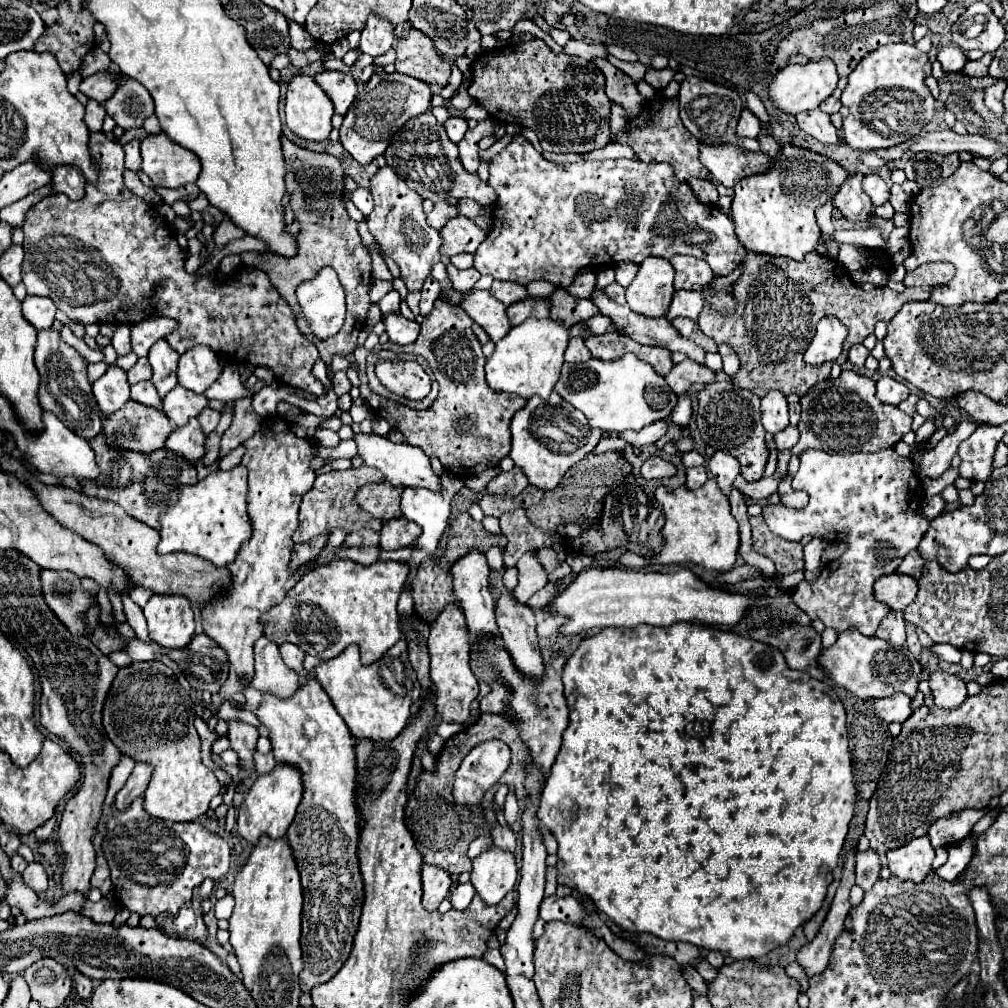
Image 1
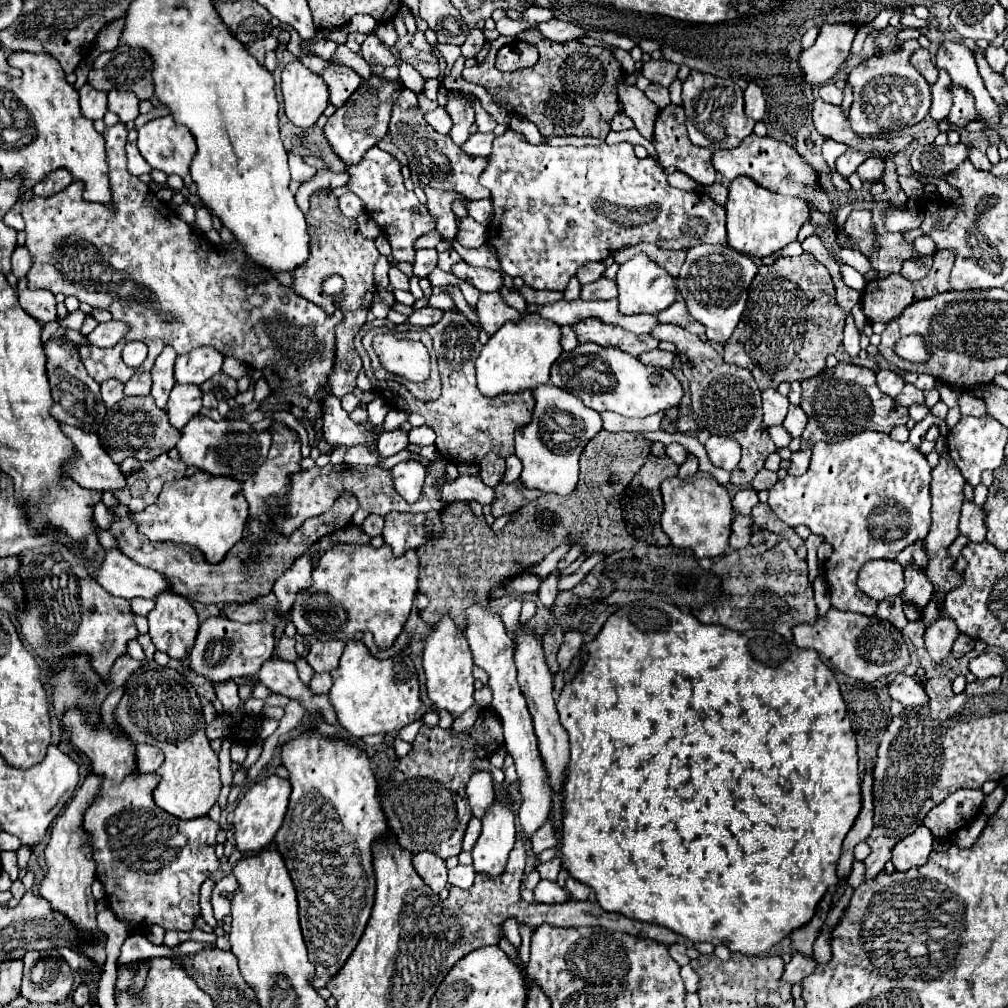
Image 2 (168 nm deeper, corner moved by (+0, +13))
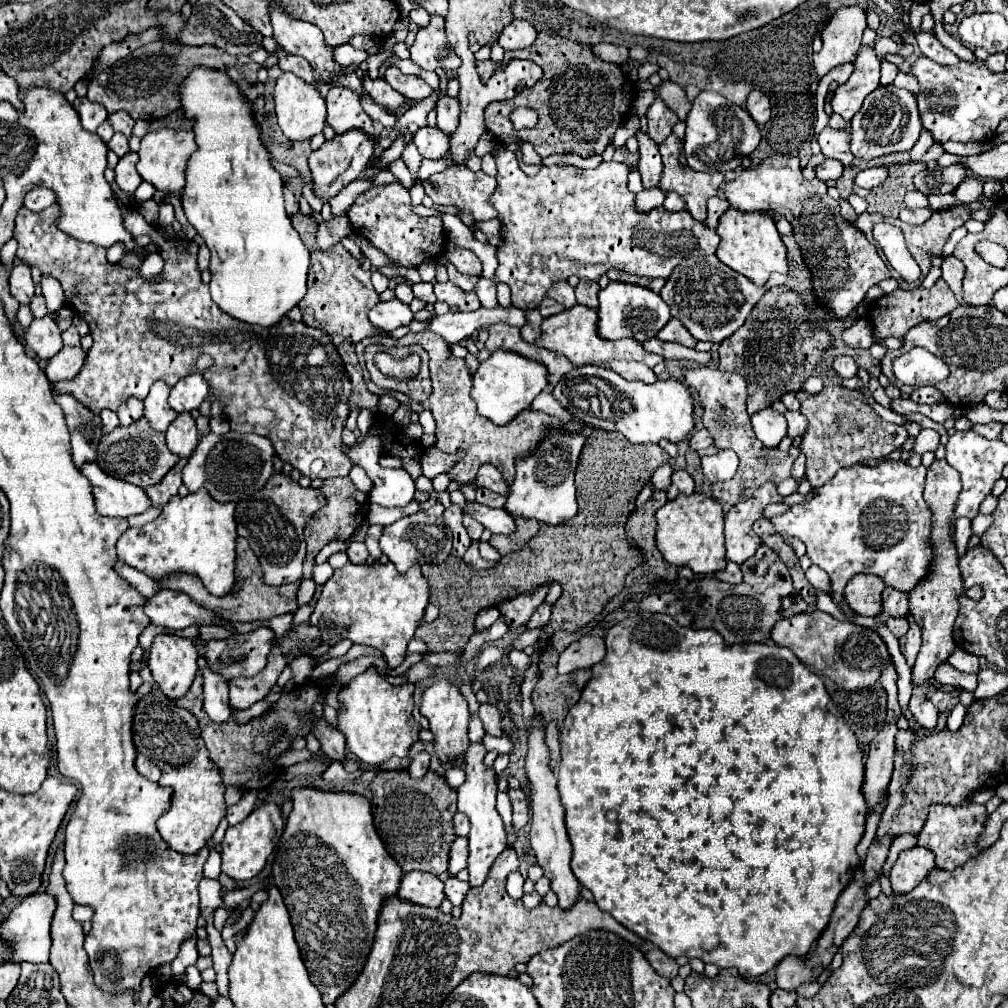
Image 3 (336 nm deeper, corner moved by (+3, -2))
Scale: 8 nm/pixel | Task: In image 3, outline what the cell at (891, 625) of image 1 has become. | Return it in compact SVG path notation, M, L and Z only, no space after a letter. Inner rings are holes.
M898 618L898 620L888 620L888 630L896 636L896 638L900 638L900 636L904 636L906 632L908 632L908 620L906 618Z

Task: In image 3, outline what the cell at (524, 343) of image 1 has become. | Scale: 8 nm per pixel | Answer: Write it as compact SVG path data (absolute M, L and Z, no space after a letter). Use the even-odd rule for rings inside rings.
M496 350L492 352L490 358L486 358L484 362L480 362L480 368L476 370L472 382L472 398L478 404L478 414L486 416L488 420L492 420L498 426L508 424L518 412L526 410L532 400L548 386L546 382L546 368L544 364L536 362L536 360L528 360L520 354L512 354L512 352L504 352L504 350Z

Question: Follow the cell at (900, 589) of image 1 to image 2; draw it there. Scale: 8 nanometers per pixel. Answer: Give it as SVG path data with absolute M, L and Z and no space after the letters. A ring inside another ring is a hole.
M869 561L859 571L857 585L863 593L877 601L901 595L905 589L903 567L897 561Z

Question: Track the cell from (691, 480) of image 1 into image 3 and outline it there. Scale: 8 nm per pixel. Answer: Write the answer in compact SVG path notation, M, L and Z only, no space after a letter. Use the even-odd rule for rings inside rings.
M676 470L672 474L672 484L666 490L668 500L674 500L678 494L692 494L694 492L694 480L686 470Z

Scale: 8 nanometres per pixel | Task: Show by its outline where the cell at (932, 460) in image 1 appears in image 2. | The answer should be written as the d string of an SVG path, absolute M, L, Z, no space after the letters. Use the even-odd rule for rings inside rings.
M963 391L963 393L959 395L959 409L961 409L961 417L969 417L969 415L981 417L981 415L987 413L983 401L979 401L975 395L971 395L971 393L967 393L967 391Z

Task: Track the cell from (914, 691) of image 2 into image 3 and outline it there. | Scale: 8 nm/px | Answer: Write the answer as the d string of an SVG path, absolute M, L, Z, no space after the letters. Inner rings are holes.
M912 696L910 700L910 710L916 718L916 722L924 728L934 728L938 722L938 708L928 700L920 696Z

